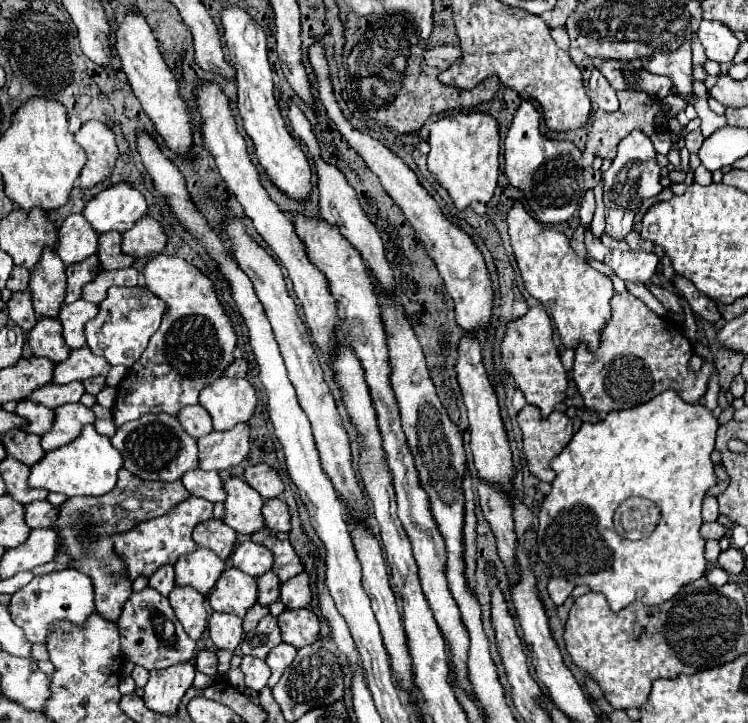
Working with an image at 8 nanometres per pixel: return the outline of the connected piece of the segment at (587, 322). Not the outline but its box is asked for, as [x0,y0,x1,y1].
[506,202,614,350]

